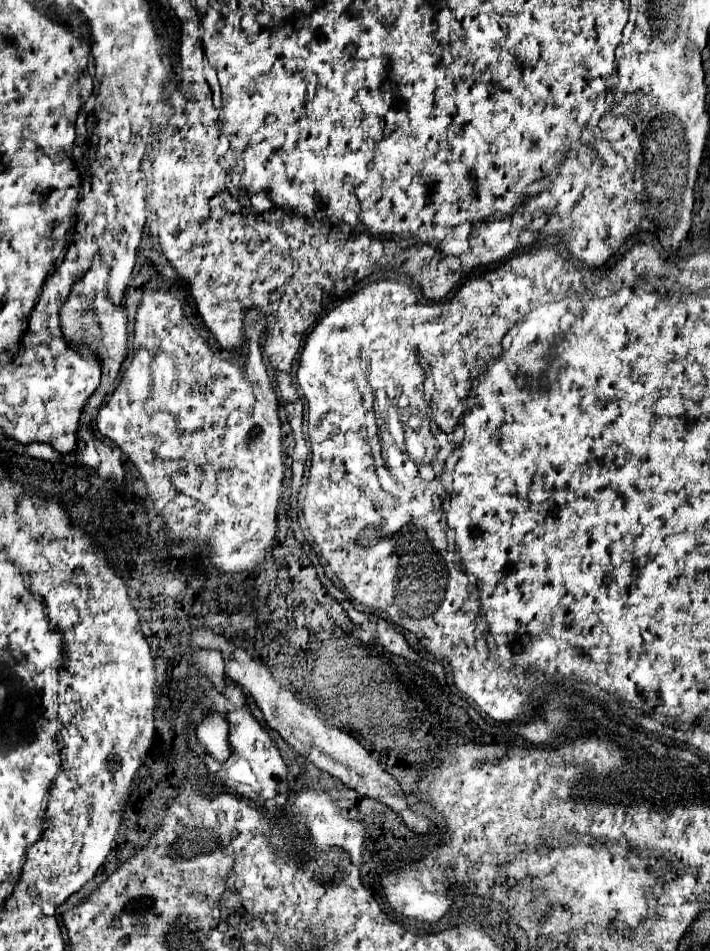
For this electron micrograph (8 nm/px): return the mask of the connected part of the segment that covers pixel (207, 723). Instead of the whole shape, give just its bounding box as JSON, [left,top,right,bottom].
[196,712,230,764]

